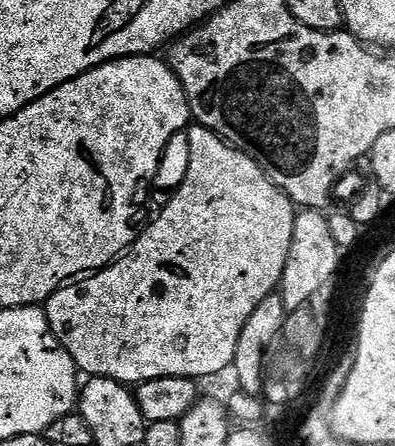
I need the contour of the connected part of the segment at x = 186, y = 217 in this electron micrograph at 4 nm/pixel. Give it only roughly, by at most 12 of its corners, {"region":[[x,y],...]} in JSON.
{"region":[[204,125],[123,256],[45,303],[76,370],[215,377],[296,206]]}

